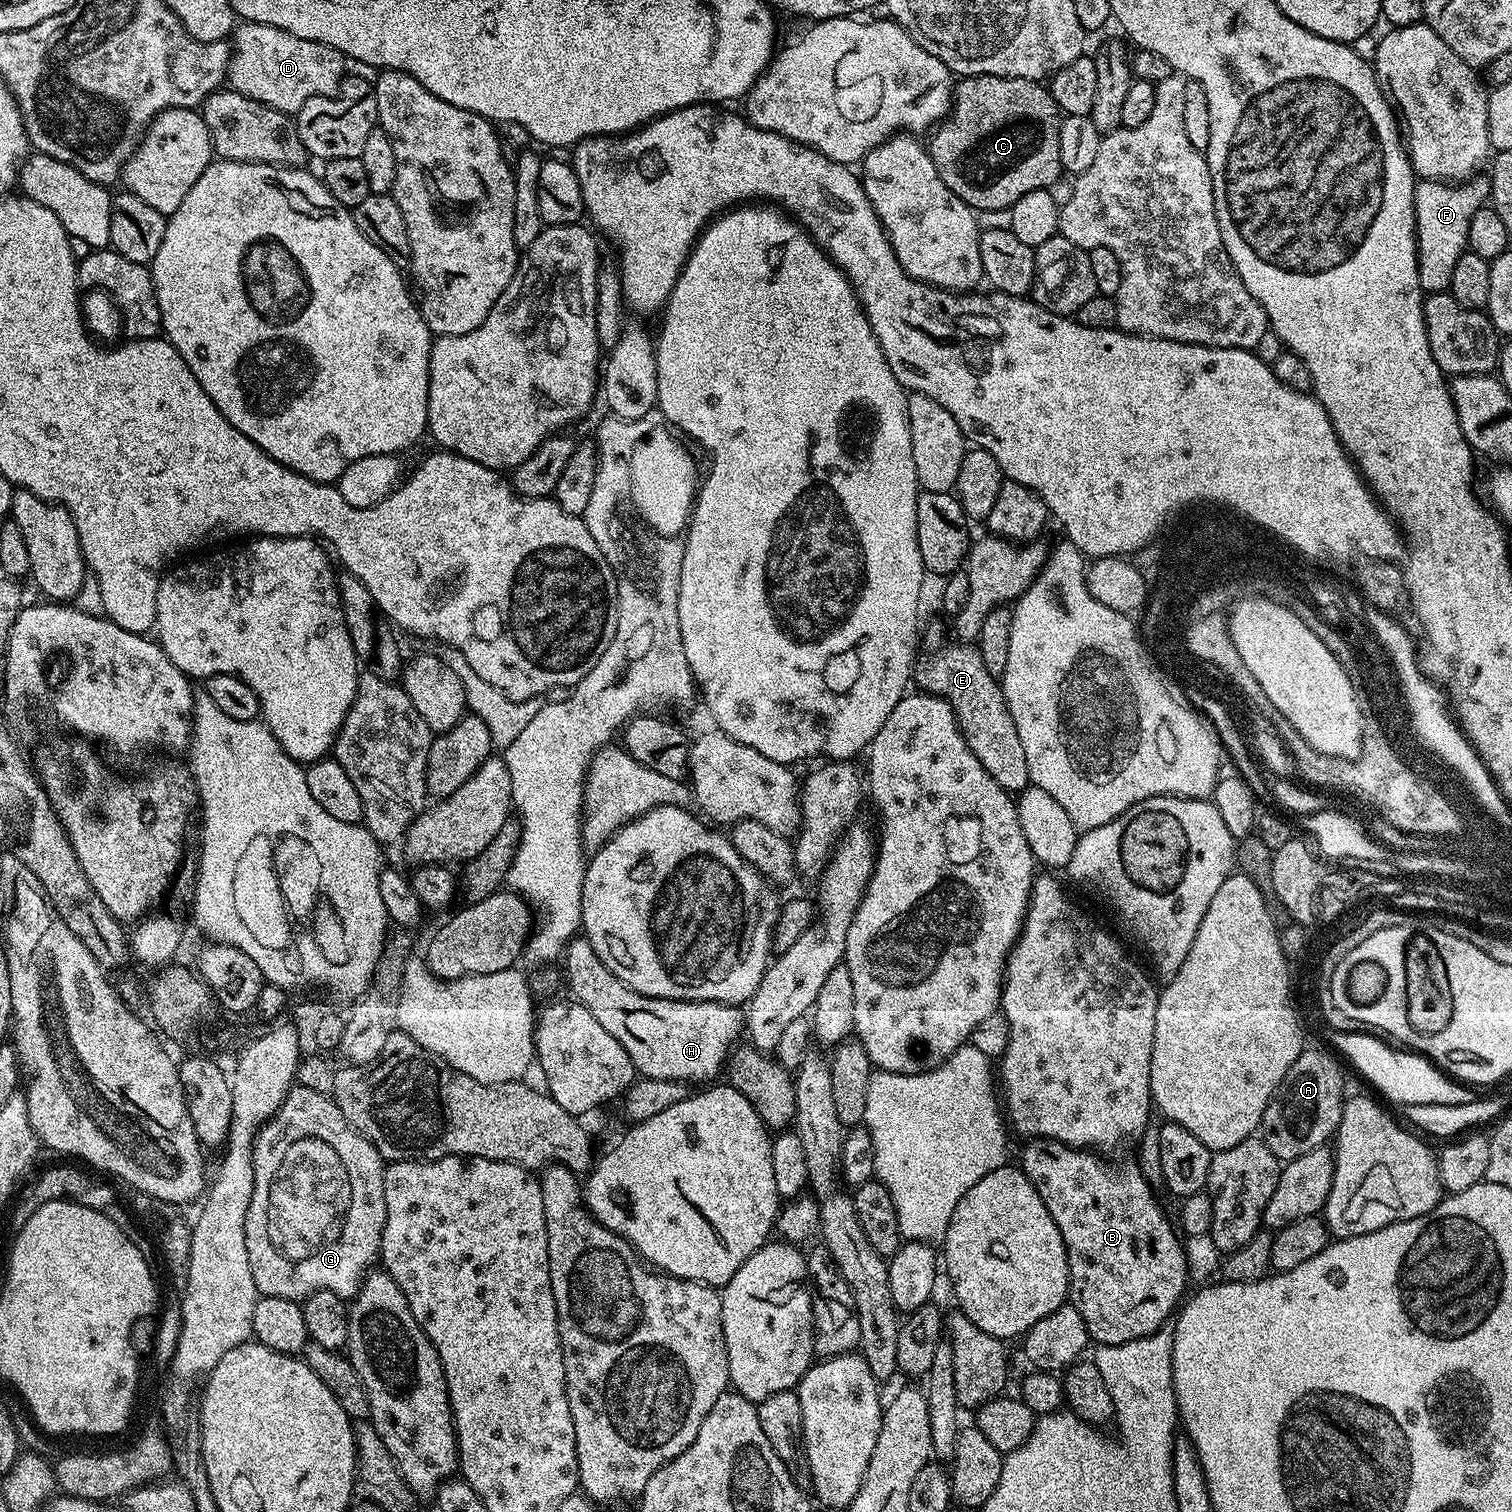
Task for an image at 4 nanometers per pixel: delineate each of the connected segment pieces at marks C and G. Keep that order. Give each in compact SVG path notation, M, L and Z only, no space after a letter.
M966 76L955 85L950 115L940 121L938 127L931 133L932 141L927 141L926 147L942 182L946 182L949 190L958 194L958 198L962 198L962 202L966 202L977 213L1002 210L1003 208L1011 209L1012 204L1018 202L1018 198L1022 198L1022 194L1030 194L1030 190L1039 188L1051 189L1052 183L1062 176L1060 151L1058 150L1061 119L1062 113L1059 106L1054 102L1051 91L1041 81L1023 80L1013 76Z
M293 1086L288 1097L278 1111L268 1119L268 1123L256 1135L256 1145L252 1151L254 1162L254 1194L250 1198L250 1210L246 1214L246 1254L250 1258L250 1274L254 1274L254 1286L260 1296L277 1296L303 1302L318 1290L330 1290L345 1298L354 1298L360 1293L364 1278L377 1263L380 1255L380 1239L386 1226L386 1194L384 1193L384 1170L386 1161L380 1151L361 1133L355 1132L346 1122L342 1110L332 1100L331 1095L315 1092L313 1088Z

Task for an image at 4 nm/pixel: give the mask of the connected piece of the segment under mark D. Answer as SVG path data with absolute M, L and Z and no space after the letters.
M244 22L230 37L227 83L279 112L295 114L310 98L336 95L345 75L346 58L338 50L322 42L294 38L294 34L274 26Z

